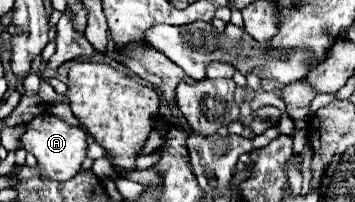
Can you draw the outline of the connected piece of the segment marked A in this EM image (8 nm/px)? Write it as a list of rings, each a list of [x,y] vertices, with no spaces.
[[[39,114],[31,122],[27,122],[27,130],[21,136],[21,144],[37,158],[39,172],[47,180],[73,178],[81,170],[83,158],[87,154],[87,134],[79,126],[69,126],[65,120],[53,114]]]

